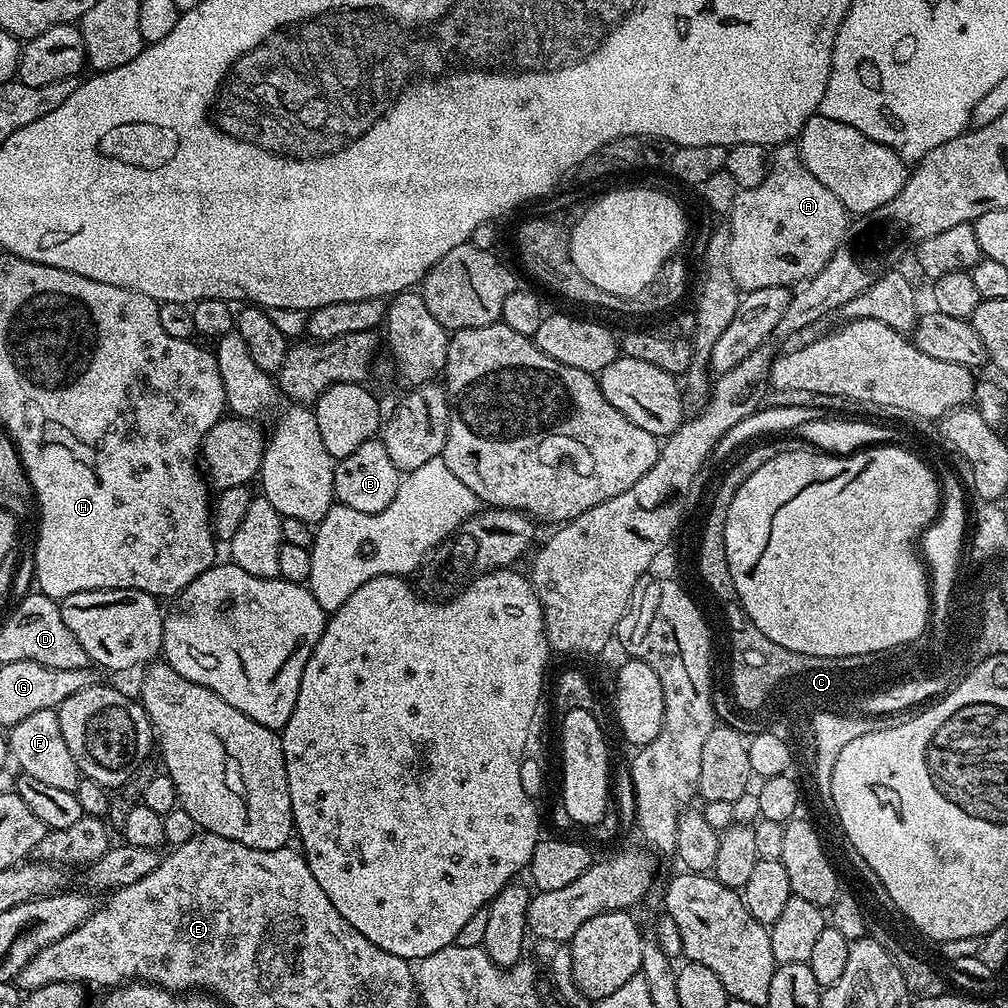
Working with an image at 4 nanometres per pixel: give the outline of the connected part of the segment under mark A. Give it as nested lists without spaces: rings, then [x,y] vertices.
[[[784,142],[777,148],[780,149],[771,153],[764,181],[753,188],[739,189],[726,216],[730,230],[730,274],[734,274],[736,287],[745,293],[788,288],[815,276],[844,243],[850,227],[850,214],[806,170],[799,147]]]

